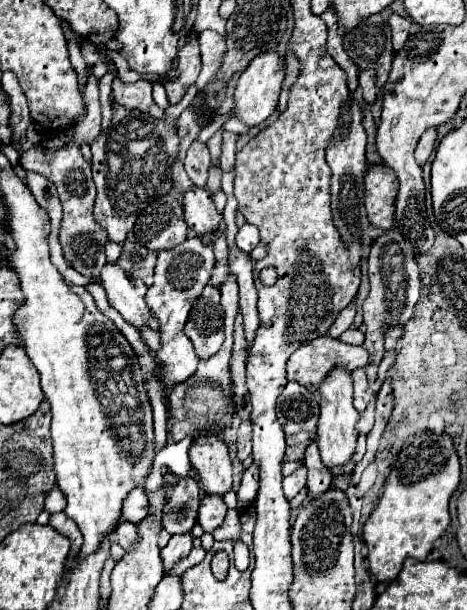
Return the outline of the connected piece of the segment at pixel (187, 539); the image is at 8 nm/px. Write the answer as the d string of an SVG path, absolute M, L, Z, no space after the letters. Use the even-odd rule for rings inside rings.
M191 531L181 533L181 535L173 535L171 541L167 543L167 547L161 549L161 557L163 557L165 569L173 567L181 557L189 555L191 549L193 549L193 535L191 535Z

